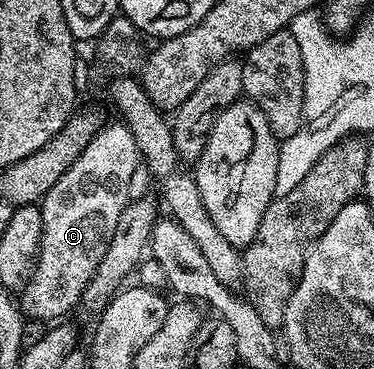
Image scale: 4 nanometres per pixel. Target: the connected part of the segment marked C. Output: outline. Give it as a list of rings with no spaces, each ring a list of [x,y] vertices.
[[[122,122],[104,123],[99,133],[85,146],[83,153],[57,178],[57,182],[41,201],[41,246],[39,257],[35,263],[35,273],[31,281],[21,292],[21,308],[30,319],[46,320],[48,322],[58,321],[74,304],[78,305],[83,299],[83,291],[89,286],[97,266],[107,249],[107,239],[117,230],[117,221],[121,218],[121,210],[129,203],[127,191],[129,178],[133,176],[134,170],[141,164],[140,155],[136,151],[133,134]]]

